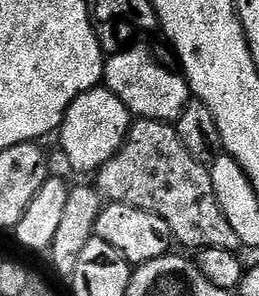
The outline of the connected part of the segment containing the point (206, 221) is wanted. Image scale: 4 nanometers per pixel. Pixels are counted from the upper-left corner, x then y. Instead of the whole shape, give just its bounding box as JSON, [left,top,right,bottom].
[94,118,241,252]

